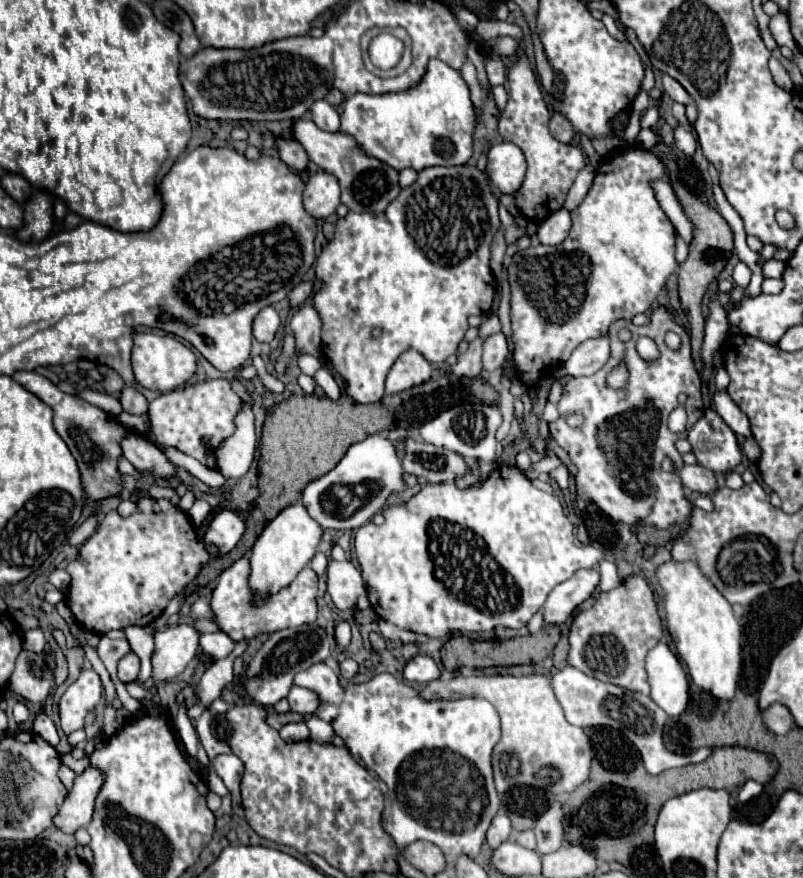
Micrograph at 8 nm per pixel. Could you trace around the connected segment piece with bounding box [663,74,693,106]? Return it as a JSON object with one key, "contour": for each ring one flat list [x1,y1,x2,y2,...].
{"contour":[[663,76,663,90,667,92,667,96,673,100,673,102,679,102,679,104,691,104,693,100,689,98,689,94,685,92,685,88,677,82,677,80,673,80,671,76]]}

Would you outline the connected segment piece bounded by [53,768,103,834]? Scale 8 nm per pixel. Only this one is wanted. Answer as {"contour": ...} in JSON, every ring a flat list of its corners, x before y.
{"contour":[[87,768,83,774,75,778,73,790,67,794,59,814,53,818,53,824,61,832,73,834,91,822,93,804,97,798,97,790,101,790,101,782,103,782,101,770,93,768]]}

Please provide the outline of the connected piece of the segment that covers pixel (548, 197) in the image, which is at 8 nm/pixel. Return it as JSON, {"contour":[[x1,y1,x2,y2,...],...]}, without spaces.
{"contour":[[521,54,521,58,511,66,507,82,509,82,509,102,499,118,499,134,503,136,503,140,519,146,527,160,527,176,523,186,513,194,513,202,525,218,545,220,547,216,563,208,563,202,567,198,571,184,575,182,575,176,587,164,585,154,579,144,571,142,565,144,551,136,549,132,551,112,543,100,541,88,535,80,535,74,525,54]]}

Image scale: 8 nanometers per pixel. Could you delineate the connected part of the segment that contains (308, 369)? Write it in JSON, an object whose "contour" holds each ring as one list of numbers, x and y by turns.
{"contour":[[303,354,303,356,299,358,299,368,301,368,301,372,303,372,303,374,313,376,313,374,315,374,315,372,321,368,321,362,319,362,315,356]]}

